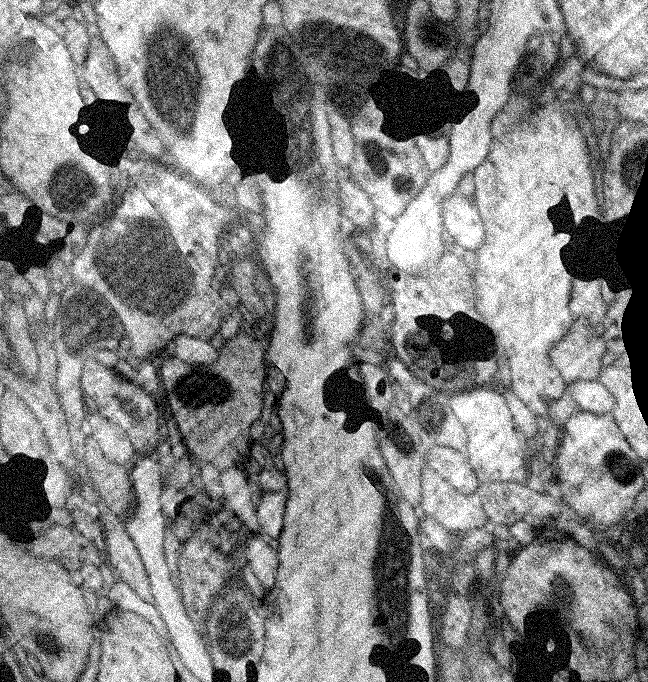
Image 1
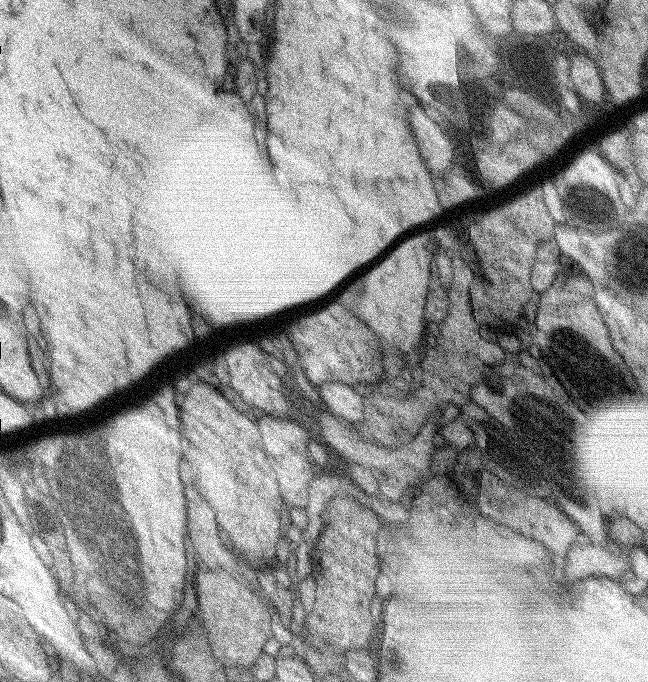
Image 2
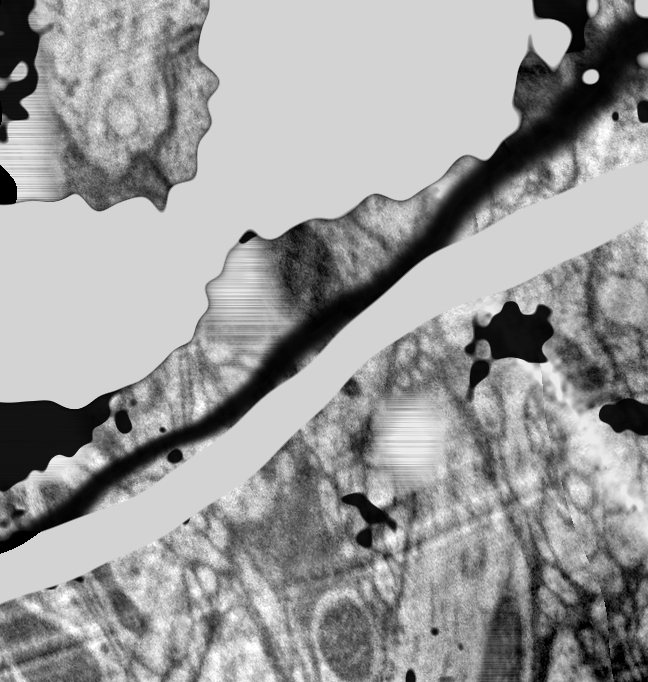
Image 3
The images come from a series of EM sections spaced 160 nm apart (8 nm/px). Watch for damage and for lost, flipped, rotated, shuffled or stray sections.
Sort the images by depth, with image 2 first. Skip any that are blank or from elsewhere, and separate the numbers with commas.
2, 3, 1

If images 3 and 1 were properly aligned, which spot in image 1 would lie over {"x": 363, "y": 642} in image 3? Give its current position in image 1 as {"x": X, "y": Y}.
{"x": 250, "y": 619}

